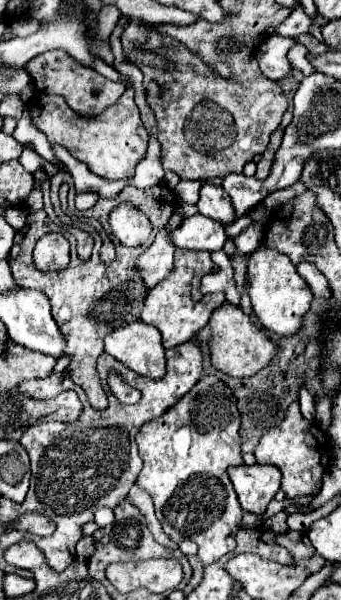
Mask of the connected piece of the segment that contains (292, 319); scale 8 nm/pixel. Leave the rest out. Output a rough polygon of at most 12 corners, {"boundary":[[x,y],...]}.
{"boundary":[[258,247],[248,259],[254,315],[296,335],[312,305],[292,261]]}

